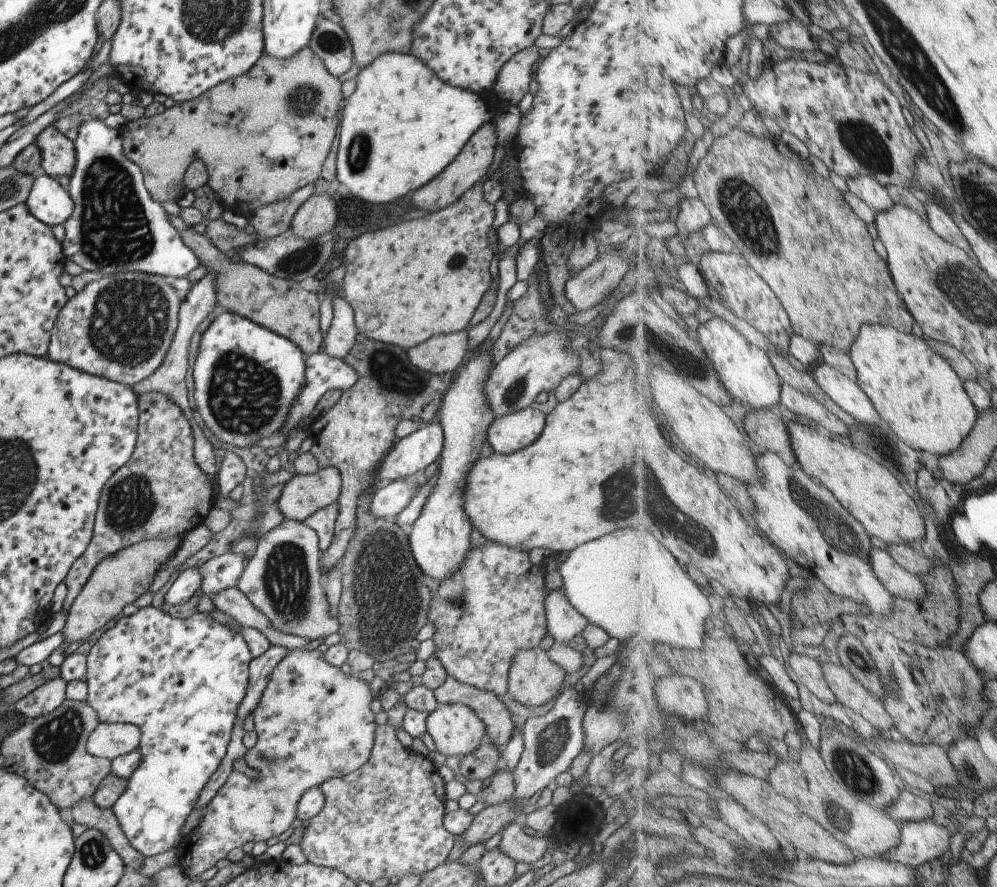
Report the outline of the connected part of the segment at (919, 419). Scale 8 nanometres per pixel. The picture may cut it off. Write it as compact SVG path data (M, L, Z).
M867 324L850 356L857 366L858 384L905 445L915 451L945 456L962 447L974 431L981 412L965 392L965 382L961 382L959 374L925 341L918 332L903 334L893 326Z

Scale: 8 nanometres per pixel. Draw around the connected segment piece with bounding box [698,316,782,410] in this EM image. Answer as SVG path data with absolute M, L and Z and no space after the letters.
M715 316L706 324L700 324L698 340L731 398L740 400L748 410L776 410L782 400L782 385L769 354L763 348L746 340L727 320Z

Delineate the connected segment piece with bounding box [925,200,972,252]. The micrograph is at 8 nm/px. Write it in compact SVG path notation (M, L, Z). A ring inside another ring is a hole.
M930 200L925 206L928 213L927 220L929 225L938 236L941 236L943 240L950 244L955 244L957 247L965 250L965 252L972 251L965 234L963 234L957 222L949 213Z

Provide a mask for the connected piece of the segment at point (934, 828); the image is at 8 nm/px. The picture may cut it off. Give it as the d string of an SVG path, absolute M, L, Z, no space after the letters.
M931 820L907 822L901 825L901 832L901 844L886 854L887 860L899 860L900 864L917 868L949 851L949 830Z

